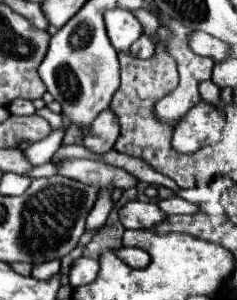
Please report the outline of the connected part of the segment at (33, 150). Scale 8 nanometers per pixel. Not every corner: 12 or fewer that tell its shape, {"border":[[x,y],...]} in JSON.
{"border":[[65,129],[53,130],[24,151],[34,166],[49,162],[61,147]]}

